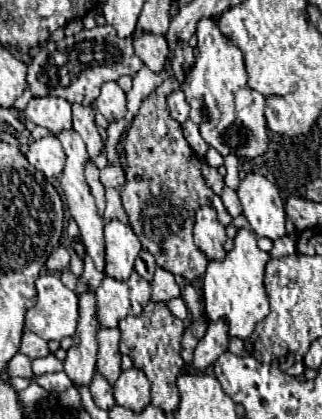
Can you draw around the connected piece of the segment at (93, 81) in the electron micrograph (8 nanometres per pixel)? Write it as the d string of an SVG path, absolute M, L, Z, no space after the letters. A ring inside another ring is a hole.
M111 25L83 29L77 39L63 39L59 43L47 41L41 53L33 57L29 65L27 83L33 95L59 95L69 103L93 103L99 97L99 89L105 81L117 81L121 75L135 75L143 67L143 61L135 55L131 39L119 39Z

